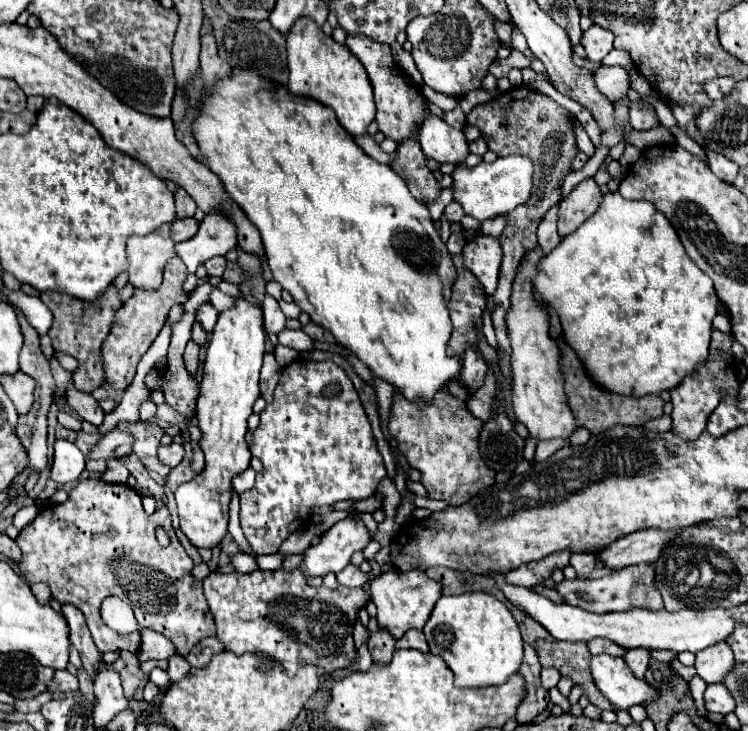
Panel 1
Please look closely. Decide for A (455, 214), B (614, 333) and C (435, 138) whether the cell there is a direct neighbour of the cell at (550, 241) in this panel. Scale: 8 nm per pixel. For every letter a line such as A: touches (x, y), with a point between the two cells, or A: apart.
A: apart
B: touches (553, 249)
C: apart

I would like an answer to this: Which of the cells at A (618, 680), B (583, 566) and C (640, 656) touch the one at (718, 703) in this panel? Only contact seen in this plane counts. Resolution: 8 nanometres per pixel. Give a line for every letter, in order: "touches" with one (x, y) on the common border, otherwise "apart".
A: apart
B: apart
C: apart

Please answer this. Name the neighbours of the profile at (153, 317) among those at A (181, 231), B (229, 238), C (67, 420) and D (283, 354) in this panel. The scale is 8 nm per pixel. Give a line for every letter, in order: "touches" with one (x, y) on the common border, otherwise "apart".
A: apart
B: touches (184, 263)
C: apart
D: apart

